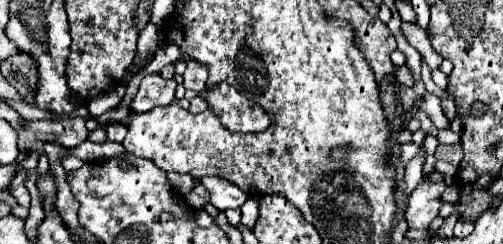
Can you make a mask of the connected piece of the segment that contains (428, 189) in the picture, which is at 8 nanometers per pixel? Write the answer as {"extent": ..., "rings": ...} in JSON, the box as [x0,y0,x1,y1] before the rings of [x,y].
{"extent":[405,184,445,228],"rings":[[[419,184],[409,198],[409,206],[405,212],[409,228],[429,228],[431,220],[439,214],[441,202],[439,196],[443,194],[445,184]]]}

